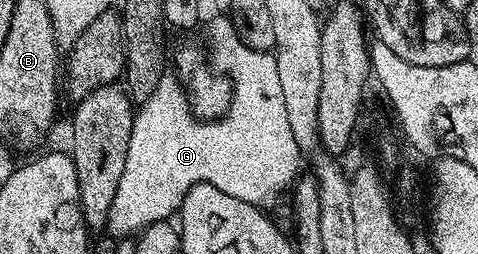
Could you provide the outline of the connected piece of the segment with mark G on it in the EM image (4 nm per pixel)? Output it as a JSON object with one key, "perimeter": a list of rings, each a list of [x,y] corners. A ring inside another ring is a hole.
{"perimeter":[[[225,16],[215,17],[209,24],[207,43],[213,67],[233,82],[233,101],[227,115],[219,120],[202,120],[194,116],[188,95],[176,75],[161,77],[159,86],[155,86],[155,94],[143,101],[133,117],[127,166],[123,166],[123,178],[119,178],[119,190],[115,190],[115,202],[107,225],[108,235],[129,238],[151,222],[170,219],[180,209],[187,190],[196,184],[210,184],[223,190],[223,194],[231,194],[231,198],[266,206],[289,183],[290,187],[298,179],[297,167],[301,164],[303,153],[295,142],[295,134],[291,134],[287,105],[283,102],[283,89],[279,83],[279,66],[272,52],[255,50],[246,44],[238,27],[230,20]]]}

